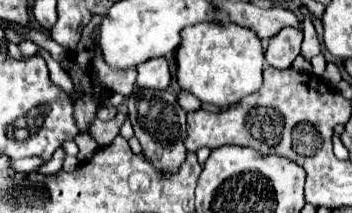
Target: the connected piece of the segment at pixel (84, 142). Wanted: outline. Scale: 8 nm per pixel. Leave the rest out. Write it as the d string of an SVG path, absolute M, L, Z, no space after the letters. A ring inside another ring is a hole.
M80 133L74 141L76 141L76 145L80 147L80 153L78 153L78 159L80 159L80 161L90 159L90 155L94 155L94 151L98 149L96 141L94 141L90 135L86 135L86 133Z

